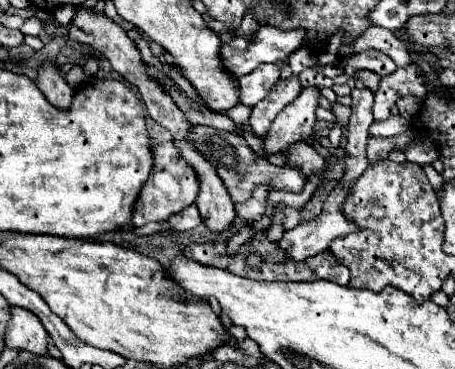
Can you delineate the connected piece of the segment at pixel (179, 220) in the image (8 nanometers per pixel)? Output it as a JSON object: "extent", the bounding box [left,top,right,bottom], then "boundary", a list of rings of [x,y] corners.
{"extent":[169,204,203,232],"boundary":[[[191,204],[187,210],[183,210],[183,212],[179,212],[179,214],[175,214],[175,216],[171,216],[171,218],[169,218],[171,230],[175,230],[175,232],[193,230],[195,226],[199,226],[199,222],[203,222],[203,220],[201,220],[199,210],[197,210],[197,206],[195,206],[195,204]]]}

